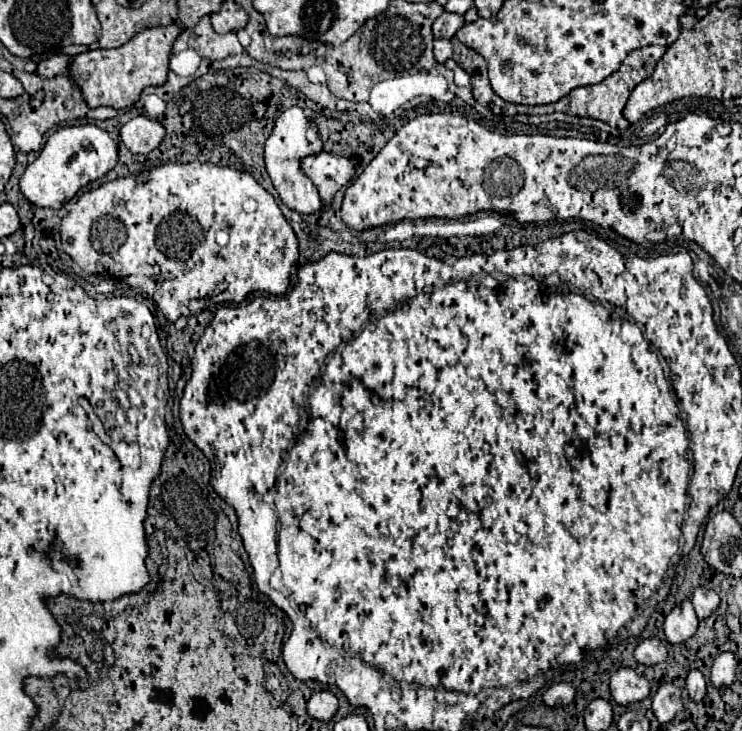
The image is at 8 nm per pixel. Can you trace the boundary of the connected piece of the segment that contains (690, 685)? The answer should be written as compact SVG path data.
M692 670L688 674L686 688L688 688L688 696L692 702L702 702L706 698L706 680L700 670Z

